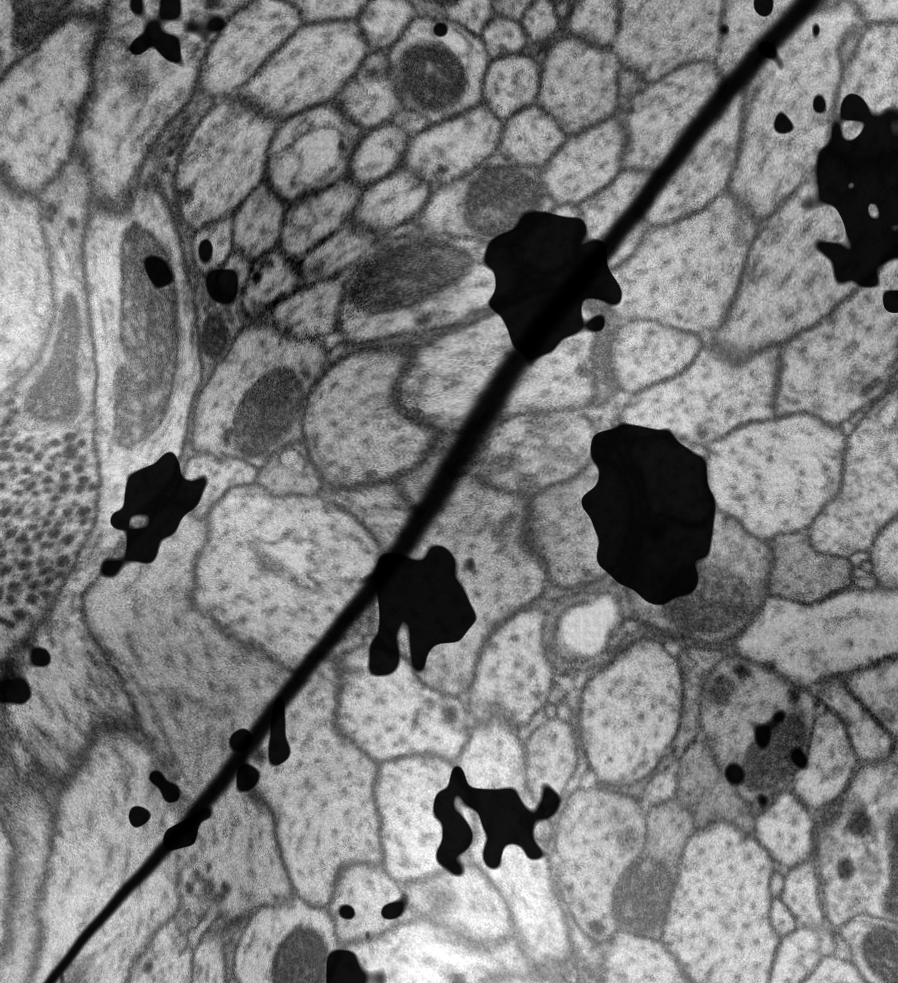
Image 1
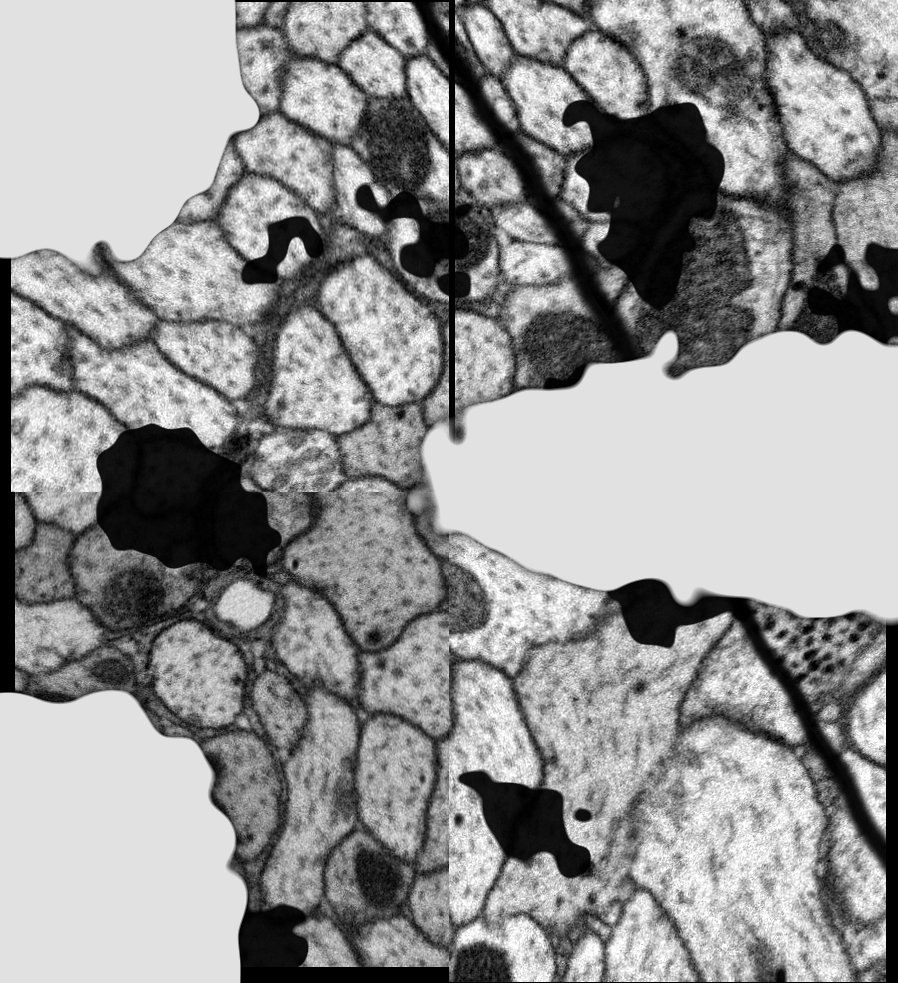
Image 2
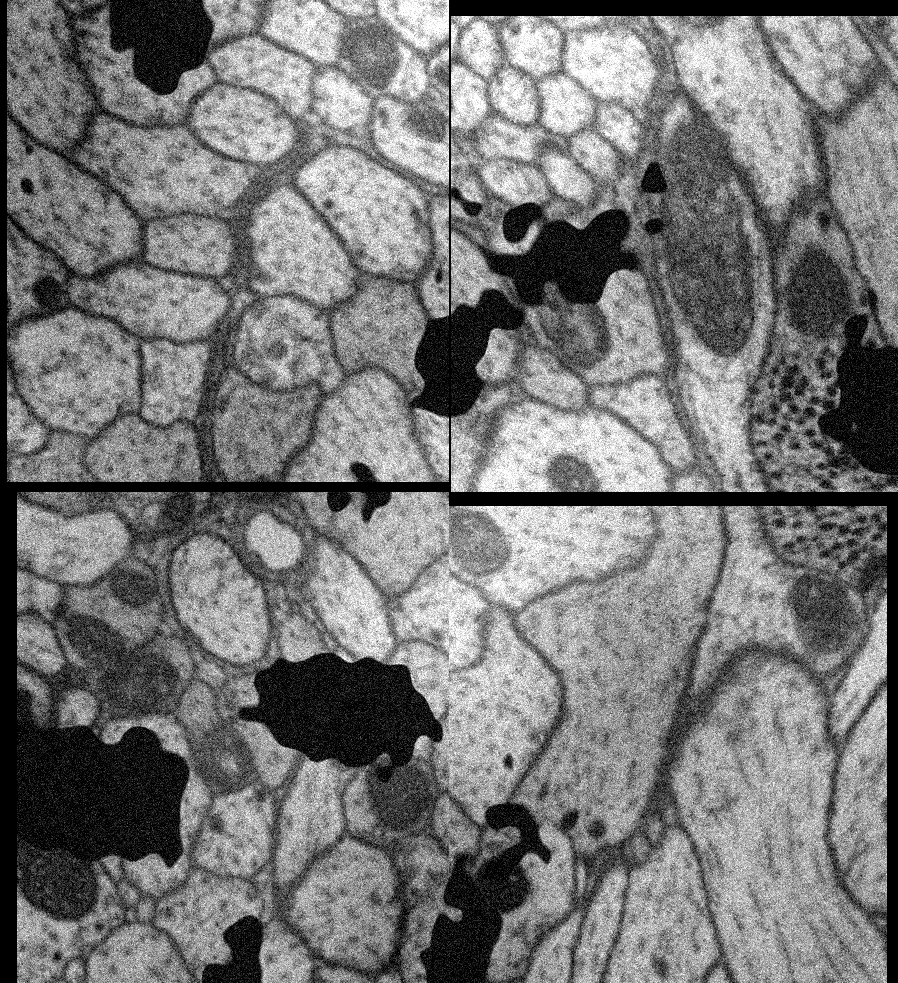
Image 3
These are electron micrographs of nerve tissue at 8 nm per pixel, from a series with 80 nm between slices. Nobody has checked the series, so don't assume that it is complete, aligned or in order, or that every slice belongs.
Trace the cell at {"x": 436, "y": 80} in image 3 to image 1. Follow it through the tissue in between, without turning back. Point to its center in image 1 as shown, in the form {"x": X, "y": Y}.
{"x": 394, "y": 198}

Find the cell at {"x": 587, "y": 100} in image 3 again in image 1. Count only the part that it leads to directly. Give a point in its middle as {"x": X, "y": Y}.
{"x": 257, "y": 225}

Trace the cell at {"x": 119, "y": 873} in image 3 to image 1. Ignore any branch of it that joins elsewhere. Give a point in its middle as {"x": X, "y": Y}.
{"x": 796, "y": 954}

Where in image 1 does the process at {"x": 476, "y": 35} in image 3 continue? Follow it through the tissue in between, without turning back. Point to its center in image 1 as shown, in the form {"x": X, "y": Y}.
{"x": 378, "y": 153}

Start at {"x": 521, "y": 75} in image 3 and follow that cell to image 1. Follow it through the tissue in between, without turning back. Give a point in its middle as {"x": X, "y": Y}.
{"x": 309, "y": 222}

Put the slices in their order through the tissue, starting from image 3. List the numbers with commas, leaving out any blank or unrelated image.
3, 2, 1

